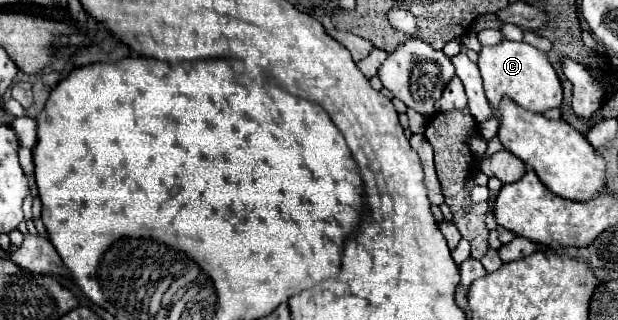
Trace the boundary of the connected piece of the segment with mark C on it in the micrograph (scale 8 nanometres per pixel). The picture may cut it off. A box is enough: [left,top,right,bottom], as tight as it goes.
[479,41,563,113]

